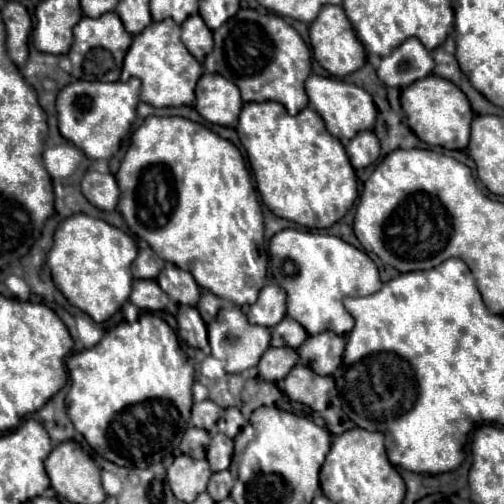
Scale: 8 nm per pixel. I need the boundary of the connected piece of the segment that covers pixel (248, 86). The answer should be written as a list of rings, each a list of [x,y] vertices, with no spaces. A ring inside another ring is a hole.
[[[239,10],[221,30],[213,32],[215,46],[203,66],[211,74],[221,74],[241,88],[243,102],[275,100],[285,104],[295,116],[309,104],[305,80],[311,74],[311,52],[299,32],[277,14],[259,14],[257,10]]]

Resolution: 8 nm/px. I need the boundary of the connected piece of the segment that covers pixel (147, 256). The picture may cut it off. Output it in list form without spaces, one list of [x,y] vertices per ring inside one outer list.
[[[143,248],[143,250],[139,250],[139,256],[135,258],[131,272],[135,278],[151,278],[153,280],[159,276],[163,264],[165,262],[151,248]]]

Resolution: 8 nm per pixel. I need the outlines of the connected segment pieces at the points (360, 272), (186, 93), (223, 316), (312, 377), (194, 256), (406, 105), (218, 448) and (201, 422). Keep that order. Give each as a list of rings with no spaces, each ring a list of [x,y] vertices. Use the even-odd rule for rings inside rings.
[[[287,228],[277,232],[269,242],[269,254],[271,254],[271,272],[273,280],[287,292],[287,316],[293,316],[309,334],[333,330],[339,336],[345,336],[353,328],[353,314],[345,308],[345,298],[359,298],[369,296],[381,288],[381,278],[375,262],[355,246],[343,242],[337,236],[331,234],[311,234],[295,228]]]
[[[165,18],[161,22],[151,22],[143,32],[133,36],[133,44],[123,60],[121,80],[131,76],[141,80],[141,100],[163,108],[163,106],[189,106],[195,100],[195,84],[203,74],[203,66],[189,54],[181,42],[181,28]]]
[[[221,308],[219,314],[207,324],[207,334],[209,334],[209,344],[211,344],[211,356],[223,360],[225,370],[229,374],[239,374],[247,368],[257,366],[263,352],[269,348],[269,342],[271,342],[271,330],[265,326],[249,324],[241,308]]]
[[[295,366],[283,380],[283,392],[311,410],[325,410],[337,390],[331,376],[319,376],[309,366]]]
[[[147,116],[133,132],[115,176],[121,188],[117,210],[123,214],[133,236],[149,242],[163,260],[191,272],[197,284],[215,296],[235,306],[257,302],[269,264],[263,240],[263,212],[251,184],[251,174],[233,142],[181,116]]]
[[[425,76],[425,80],[413,82],[401,92],[401,106],[407,117],[407,124],[419,140],[441,146],[447,150],[463,150],[469,144],[469,128],[473,110],[467,96],[449,80],[439,76]]]
[[[217,434],[211,442],[211,446],[207,448],[207,462],[209,462],[211,470],[219,472],[219,470],[229,468],[231,456],[233,456],[233,440],[227,438],[225,434]]]
[[[213,400],[195,402],[195,404],[193,404],[193,412],[191,412],[191,424],[209,432],[209,430],[213,430],[213,426],[217,424],[221,412],[223,412],[223,410],[221,410]]]

